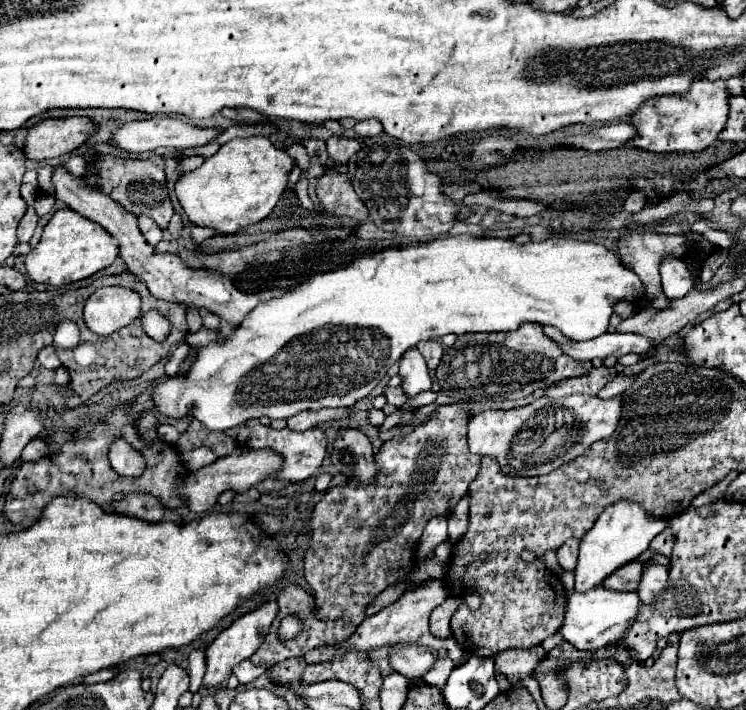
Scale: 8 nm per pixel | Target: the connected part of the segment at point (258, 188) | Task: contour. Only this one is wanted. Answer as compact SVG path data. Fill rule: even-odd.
M252 136L252 138L234 138L226 142L214 156L206 158L204 164L192 172L186 172L176 182L176 198L182 204L188 220L194 226L202 228L214 228L218 234L236 234L240 228L246 228L250 224L256 224L274 210L278 204L286 184L288 174L294 166L294 160L284 152L272 146L272 142L264 136Z

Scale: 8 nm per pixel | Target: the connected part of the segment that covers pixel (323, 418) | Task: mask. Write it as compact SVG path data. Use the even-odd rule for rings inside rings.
M336 408L336 410L306 410L306 412L300 412L292 418L288 418L288 426L292 430L306 430L306 428L312 428L314 424L322 424L322 422L328 422L328 420L340 420L346 416L346 408Z

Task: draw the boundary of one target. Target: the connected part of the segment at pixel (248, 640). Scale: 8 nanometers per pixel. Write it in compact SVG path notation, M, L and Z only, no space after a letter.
M268 600L266 604L258 606L256 610L248 612L244 616L240 616L226 630L222 630L214 638L214 642L208 646L208 650L206 650L206 666L208 666L208 670L206 670L206 676L204 676L204 684L206 686L220 686L232 674L232 668L238 662L250 658L258 650L262 640L266 638L276 614L278 614L278 602L276 600Z

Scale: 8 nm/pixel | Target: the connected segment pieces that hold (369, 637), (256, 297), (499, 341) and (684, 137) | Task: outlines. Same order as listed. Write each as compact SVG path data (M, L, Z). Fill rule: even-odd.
M428 580L420 586L416 586L414 590L406 590L394 604L386 606L382 612L368 616L366 620L362 620L362 624L358 626L358 630L344 640L342 648L316 648L310 654L306 654L308 662L322 662L322 660L330 660L342 652L348 650L360 650L360 652L368 652L372 648L380 648L380 646L398 646L398 644L422 644L428 646L432 650L446 649L449 657L458 663L462 658L469 659L471 654L460 648L459 644L453 637L448 639L434 638L428 630L428 616L430 612L440 606L444 600L448 598L448 590L444 586L442 580Z
M54 168L52 174L52 182L56 188L56 198L62 200L68 208L76 210L78 214L86 216L92 222L98 222L102 228L106 228L120 246L120 258L124 260L126 268L138 276L142 282L146 282L146 288L150 290L150 294L154 298L162 298L162 300L170 300L170 302L180 302L186 306L196 306L196 308L206 308L212 314L218 314L220 318L228 320L232 326L240 324L240 320L252 310L252 306L258 306L274 296L280 296L284 290L266 290L266 292L256 292L256 294L244 294L240 290L234 288L232 280L228 276L222 276L214 270L192 270L188 266L182 264L182 260L174 254L160 254L156 252L146 238L142 236L142 232L136 226L136 216L126 212L120 204L114 204L114 200L110 200L110 196L106 196L104 192L98 192L98 188L86 186L86 182L82 178L74 178L70 176L64 168Z
M524 322L514 332L498 332L498 334L462 334L456 338L452 348L444 350L444 356L436 368L436 382L440 390L456 400L456 402L478 402L478 400L522 400L530 396L538 388L546 388L550 384L556 384L558 380L580 376L582 372L588 372L592 368L590 362L578 362L570 356L566 356L554 340L550 340L540 324Z
M696 80L688 88L686 94L664 94L664 96L650 98L630 116L630 124L636 128L636 134L628 142L628 146L648 150L648 152L700 152L718 140L718 134L722 132L722 128L726 124L726 120L728 120L728 96L730 94L726 92L722 80L716 80L716 82Z

